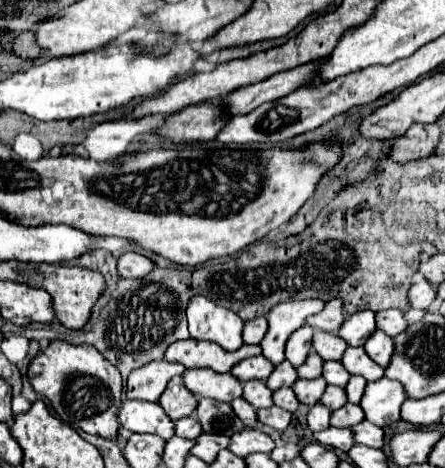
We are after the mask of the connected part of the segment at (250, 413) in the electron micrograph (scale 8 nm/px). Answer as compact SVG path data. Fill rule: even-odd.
M242 397L234 399L234 401L232 401L232 409L234 409L234 413L244 421L246 427L256 427L256 425L258 425L256 409L254 409L246 399L242 399Z

